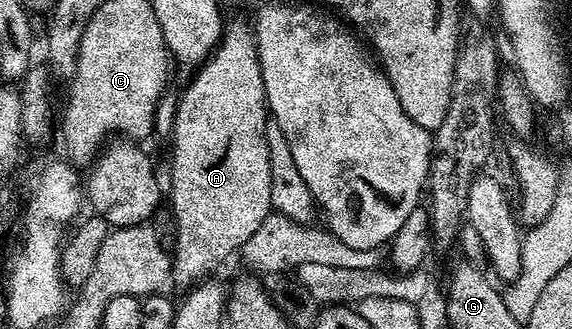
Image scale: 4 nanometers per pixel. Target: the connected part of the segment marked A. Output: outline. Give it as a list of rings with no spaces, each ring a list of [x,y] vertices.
[[[230,20],[223,26],[218,46],[210,58],[195,72],[192,86],[180,97],[180,106],[176,109],[176,118],[172,121],[172,217],[176,220],[176,249],[172,253],[171,284],[181,285],[184,291],[191,290],[197,283],[211,278],[212,273],[232,252],[240,251],[254,231],[258,230],[268,213],[273,212],[270,199],[270,151],[266,143],[264,128],[268,126],[270,114],[264,96],[264,80],[260,70],[260,56],[256,50],[256,35],[251,24]]]

